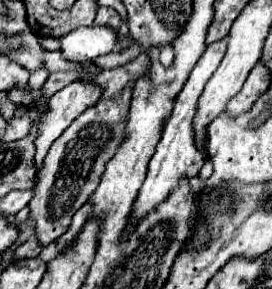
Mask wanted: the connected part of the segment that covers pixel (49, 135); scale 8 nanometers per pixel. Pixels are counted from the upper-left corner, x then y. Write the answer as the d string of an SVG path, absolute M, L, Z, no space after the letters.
M73 82L61 88L59 92L55 92L43 106L41 110L41 116L39 116L39 122L37 122L37 138L35 138L35 148L37 148L37 154L35 154L35 168L41 170L43 168L43 160L49 152L49 146L61 136L61 132L71 124L71 120L83 112L85 108L89 108L91 104L95 104L101 97L101 87L92 83Z

